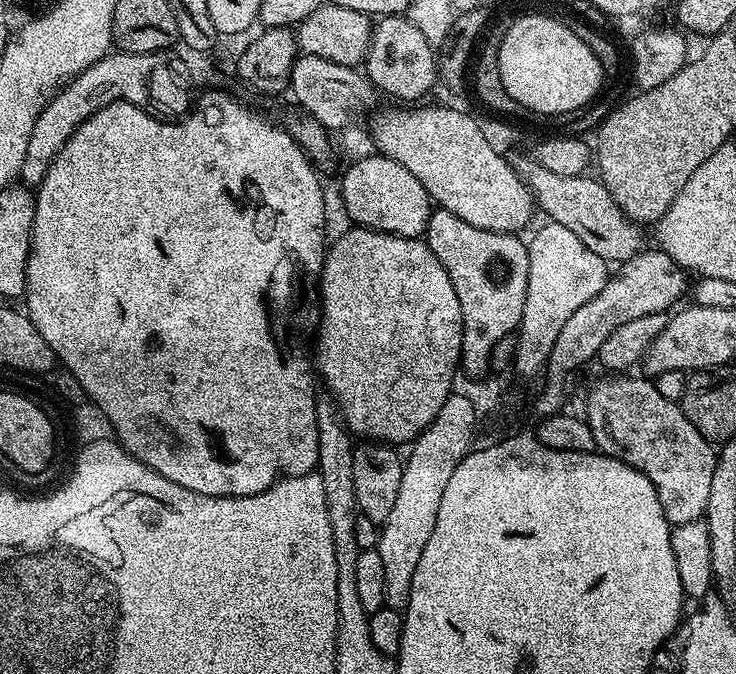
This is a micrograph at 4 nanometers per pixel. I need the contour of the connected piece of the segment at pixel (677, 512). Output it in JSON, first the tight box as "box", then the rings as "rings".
{"box":[586,374,717,525],"rings":[[[636,374],[609,375],[609,380],[600,380],[589,390],[586,419],[590,430],[594,430],[596,447],[605,456],[618,458],[650,478],[669,525],[686,524],[701,519],[707,510],[717,449],[695,428],[690,418],[686,418],[677,401],[662,398],[651,379],[632,375]]]}

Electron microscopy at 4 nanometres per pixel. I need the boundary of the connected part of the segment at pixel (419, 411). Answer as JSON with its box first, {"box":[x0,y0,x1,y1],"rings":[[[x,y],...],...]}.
{"box":[314,227,462,446],"rings":[[[349,227],[345,236],[340,236],[336,241],[331,241],[327,249],[324,266],[319,273],[320,279],[320,333],[316,336],[316,352],[314,348],[314,364],[318,369],[318,376],[328,383],[331,395],[340,406],[340,413],[344,416],[344,423],[348,431],[357,437],[371,438],[376,442],[387,442],[392,446],[407,445],[415,441],[416,437],[428,429],[434,422],[438,410],[448,401],[453,391],[452,379],[460,368],[460,351],[462,350],[462,306],[458,294],[454,294],[454,282],[450,282],[450,274],[438,262],[438,258],[423,239],[408,240],[404,236],[395,236],[389,232],[376,232],[373,228]]]}

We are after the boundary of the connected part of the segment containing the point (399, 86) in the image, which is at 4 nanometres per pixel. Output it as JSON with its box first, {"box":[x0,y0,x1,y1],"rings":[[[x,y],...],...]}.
{"box":[366,15,438,102],"rings":[[[407,15],[382,16],[375,21],[372,29],[372,41],[368,47],[366,57],[366,75],[377,89],[382,89],[390,96],[397,96],[397,101],[412,102],[415,96],[424,95],[434,84],[438,82],[437,53],[434,46],[414,22],[410,22]]]}

